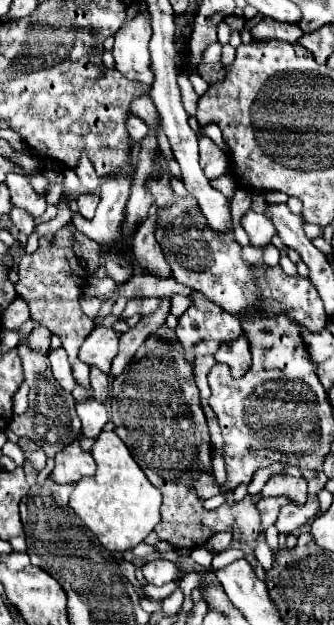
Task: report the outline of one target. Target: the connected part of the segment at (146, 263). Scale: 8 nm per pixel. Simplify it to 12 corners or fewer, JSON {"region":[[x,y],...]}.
{"region":[[155,216],[133,238],[141,270],[169,278],[171,268],[157,244]]}

